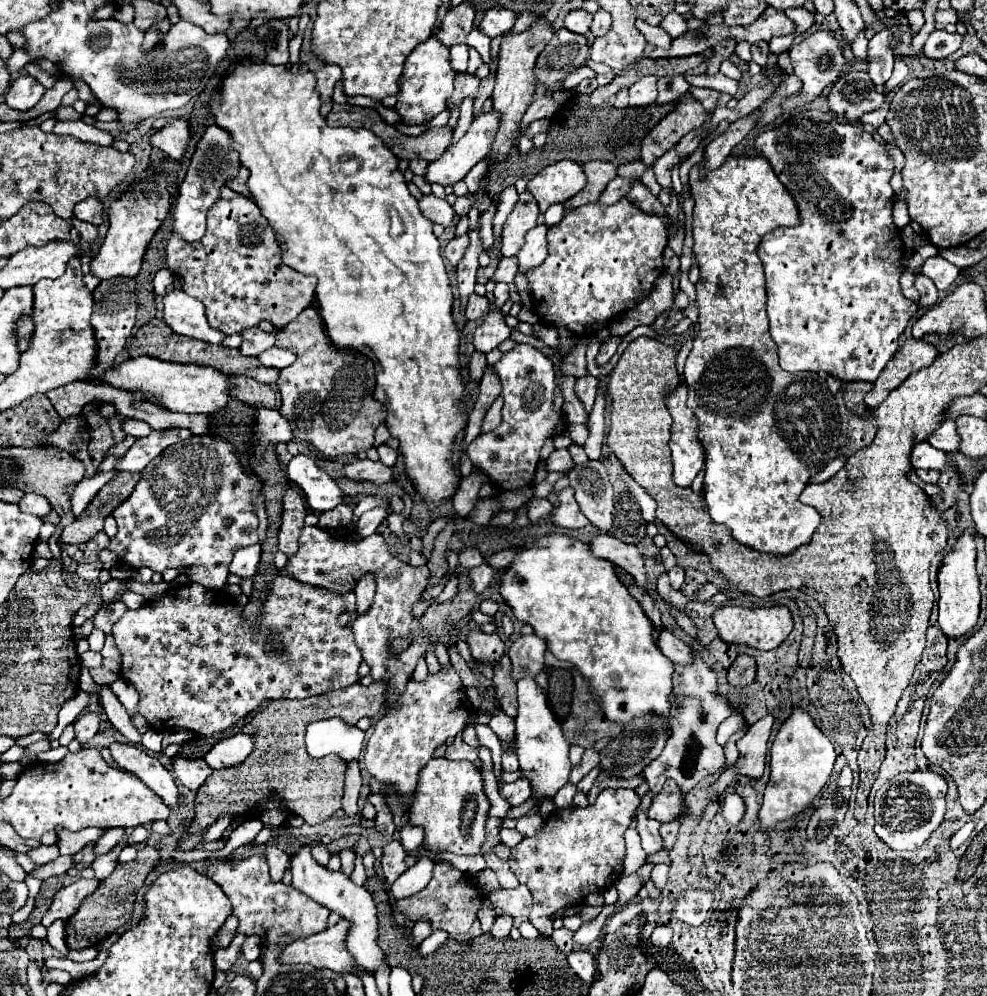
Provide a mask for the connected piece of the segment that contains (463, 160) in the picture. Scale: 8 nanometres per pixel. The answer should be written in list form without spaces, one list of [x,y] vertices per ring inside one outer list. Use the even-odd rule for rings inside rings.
[[[494,110],[476,118],[470,130],[456,144],[452,144],[438,160],[428,164],[424,180],[440,186],[454,186],[464,180],[472,166],[476,166],[490,152],[496,130],[498,114]]]

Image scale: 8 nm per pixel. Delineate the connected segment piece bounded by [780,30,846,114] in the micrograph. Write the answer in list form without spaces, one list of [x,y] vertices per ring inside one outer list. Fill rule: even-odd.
[[[818,30],[818,32],[808,34],[800,44],[794,44],[788,50],[788,54],[790,54],[790,60],[792,60],[794,74],[802,80],[802,90],[798,94],[794,94],[794,96],[788,96],[782,102],[782,106],[780,106],[782,114],[788,114],[788,112],[792,112],[796,108],[802,108],[802,106],[810,104],[812,100],[816,100],[822,94],[822,90],[840,76],[840,72],[842,72],[842,68],[846,64],[840,40],[836,38],[836,34],[832,30]]]

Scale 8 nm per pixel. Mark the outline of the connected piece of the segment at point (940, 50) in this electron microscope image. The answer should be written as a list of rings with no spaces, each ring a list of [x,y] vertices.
[[[934,30],[928,40],[926,40],[926,50],[924,56],[928,58],[948,58],[954,54],[962,44],[962,36],[958,32],[950,34],[944,30]]]

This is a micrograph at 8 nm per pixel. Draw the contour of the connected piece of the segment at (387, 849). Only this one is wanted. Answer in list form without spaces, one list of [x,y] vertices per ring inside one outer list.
[[[390,840],[384,848],[384,854],[382,854],[382,870],[384,870],[384,876],[386,876],[386,882],[392,884],[404,870],[404,858],[406,858],[406,852],[402,850],[402,844],[398,840]]]

